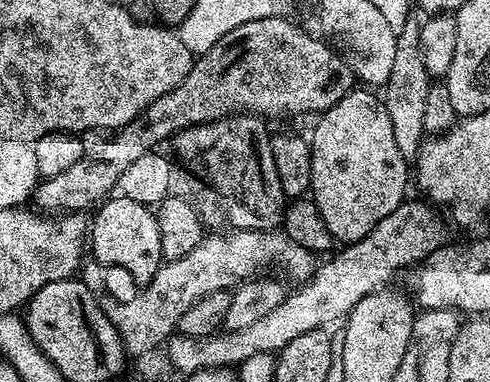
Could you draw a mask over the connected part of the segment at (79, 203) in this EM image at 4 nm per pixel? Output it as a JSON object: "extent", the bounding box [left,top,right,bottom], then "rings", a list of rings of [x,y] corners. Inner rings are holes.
{"extent":[32,16,356,215],"rings":[[[285,16],[252,19],[252,23],[244,23],[236,27],[236,31],[228,31],[224,39],[220,39],[207,53],[195,60],[194,66],[184,75],[184,79],[172,91],[160,95],[136,119],[113,134],[111,139],[103,140],[96,155],[86,155],[69,171],[39,180],[32,198],[33,204],[47,215],[81,214],[82,209],[93,210],[99,203],[107,200],[117,190],[120,175],[124,175],[140,155],[157,150],[161,141],[169,142],[181,129],[191,129],[197,125],[209,125],[211,121],[221,121],[231,115],[257,115],[263,119],[269,117],[294,117],[297,113],[314,113],[321,115],[330,109],[344,95],[355,88],[356,78],[353,70],[341,56],[321,36],[309,37],[298,25],[285,21]]]}

